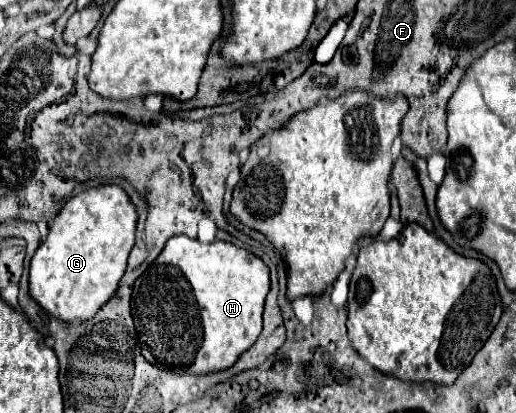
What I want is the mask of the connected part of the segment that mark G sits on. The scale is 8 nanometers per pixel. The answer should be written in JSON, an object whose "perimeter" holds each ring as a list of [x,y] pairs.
{"perimeter":[[[101,184],[95,188],[87,188],[85,192],[73,196],[61,212],[53,218],[49,226],[47,240],[37,248],[31,258],[29,270],[29,292],[33,300],[37,300],[51,316],[73,322],[73,320],[89,320],[97,314],[97,310],[111,298],[117,290],[117,284],[127,268],[129,252],[135,246],[135,230],[137,230],[137,208],[131,202],[129,194],[117,184]]]}

